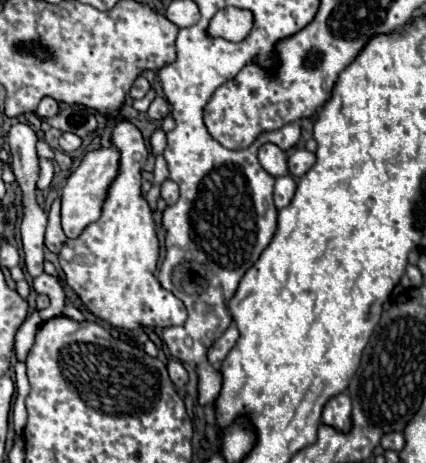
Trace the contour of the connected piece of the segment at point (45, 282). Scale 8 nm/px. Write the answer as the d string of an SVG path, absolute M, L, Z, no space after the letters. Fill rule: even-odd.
M43 273L33 280L32 287L38 294L46 294L50 298L49 307L39 312L43 322L62 314L65 294L57 278Z

